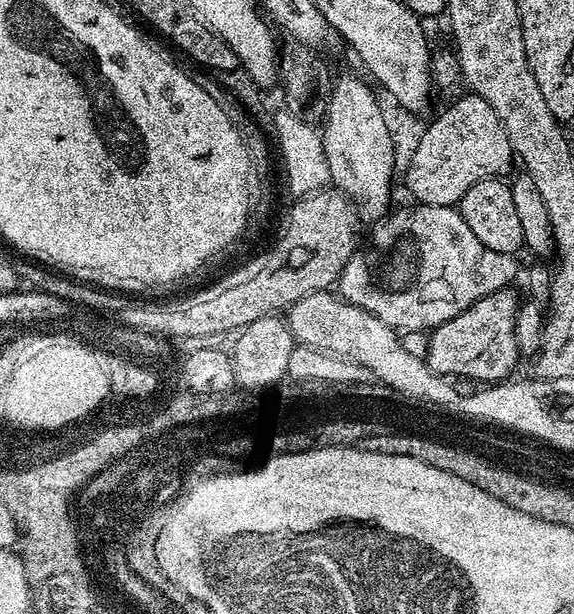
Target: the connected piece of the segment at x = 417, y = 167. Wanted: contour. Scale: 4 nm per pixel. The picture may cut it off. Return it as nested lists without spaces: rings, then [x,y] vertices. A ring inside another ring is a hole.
[[[467,92],[464,95],[428,124],[411,154],[411,163],[407,166],[407,190],[416,198],[416,203],[458,207],[473,184],[506,175],[513,163],[509,136],[497,112],[476,94]]]

